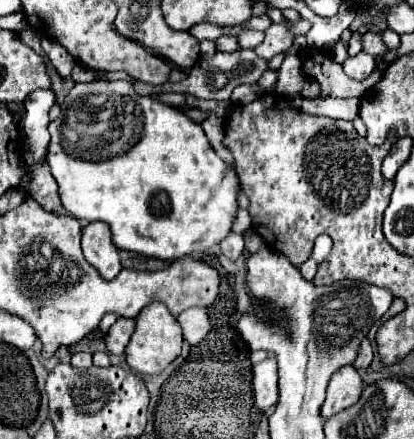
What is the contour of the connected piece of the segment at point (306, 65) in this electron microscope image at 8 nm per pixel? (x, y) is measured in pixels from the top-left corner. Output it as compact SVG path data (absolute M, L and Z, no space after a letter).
M303 48L299 52L303 72L307 78L315 80L319 84L319 96L327 98L361 98L369 88L373 88L381 76L383 76L383 66L373 70L365 80L353 80L349 78L341 64L337 64L331 56L329 50L325 48Z

